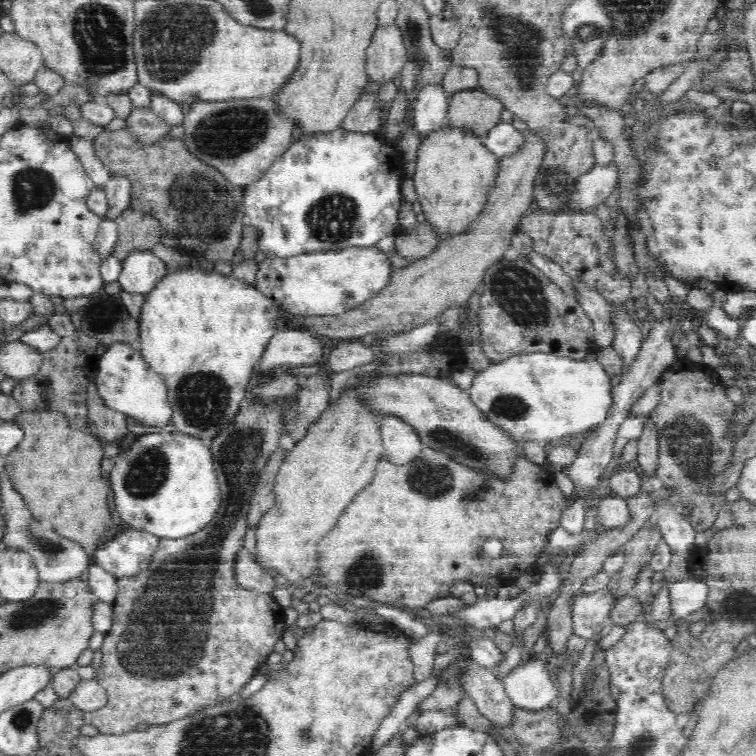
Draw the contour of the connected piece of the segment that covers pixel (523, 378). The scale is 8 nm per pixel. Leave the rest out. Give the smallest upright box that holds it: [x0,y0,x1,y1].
[468,352,613,446]

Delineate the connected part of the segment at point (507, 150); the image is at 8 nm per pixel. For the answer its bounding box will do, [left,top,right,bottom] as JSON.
[482,122,527,157]

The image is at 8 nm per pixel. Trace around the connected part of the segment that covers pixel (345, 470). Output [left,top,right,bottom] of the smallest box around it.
[255,392,385,586]

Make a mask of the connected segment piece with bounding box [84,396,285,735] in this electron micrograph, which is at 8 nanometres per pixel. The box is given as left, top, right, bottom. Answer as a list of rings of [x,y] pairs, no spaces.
[[[254,396],[252,401],[246,406],[246,408],[242,408],[242,410],[237,412],[236,418],[233,420],[234,424],[230,428],[226,428],[225,431],[222,431],[220,435],[217,436],[216,439],[213,440],[212,443],[209,444],[209,449],[211,450],[211,453],[213,454],[213,465],[214,470],[217,475],[217,481],[221,490],[221,504],[220,508],[218,508],[216,514],[214,515],[214,518],[210,520],[210,522],[199,531],[196,531],[195,533],[192,533],[190,535],[186,535],[182,538],[178,539],[167,539],[166,537],[159,540],[158,548],[156,549],[156,552],[152,555],[152,562],[150,562],[150,567],[146,569],[145,571],[142,571],[140,574],[136,574],[134,577],[126,576],[123,578],[120,578],[117,580],[117,587],[118,587],[118,594],[116,595],[116,598],[113,602],[113,615],[112,615],[112,626],[110,627],[110,630],[108,632],[105,632],[105,637],[103,639],[103,644],[101,647],[102,651],[102,661],[100,666],[95,670],[94,678],[100,686],[102,686],[103,690],[106,691],[108,700],[106,703],[106,706],[103,706],[102,708],[99,708],[98,710],[95,710],[90,713],[85,714],[85,724],[90,724],[90,726],[94,726],[98,732],[102,734],[126,734],[126,732],[132,732],[134,731],[140,723],[147,723],[148,725],[158,725],[158,724],[168,724],[170,721],[174,720],[180,720],[182,717],[188,716],[188,714],[192,712],[198,712],[199,710],[202,710],[204,708],[208,708],[208,706],[214,706],[216,704],[220,704],[224,701],[228,701],[232,698],[238,698],[240,692],[242,692],[242,688],[246,686],[252,679],[254,675],[256,675],[259,671],[263,670],[265,668],[265,662],[268,656],[273,652],[274,645],[278,640],[281,639],[281,636],[284,632],[284,608],[278,604],[272,598],[272,595],[270,593],[266,594],[260,594],[260,592],[256,591],[256,594],[252,594],[252,591],[250,589],[242,588],[241,585],[237,584],[236,578],[237,578],[237,565],[236,560],[238,560],[238,552],[242,551],[243,548],[243,540],[245,531],[247,529],[247,508],[250,504],[250,496],[251,493],[254,492],[254,486],[255,482],[258,480],[258,476],[260,476],[260,473],[262,472],[263,468],[266,466],[266,463],[268,462],[268,459],[270,458],[270,455],[274,452],[274,448],[278,446],[279,438],[280,438],[280,427],[278,422],[278,414],[279,410],[273,406],[273,404],[266,404],[266,406],[262,406],[262,404],[258,403],[258,397]]]

